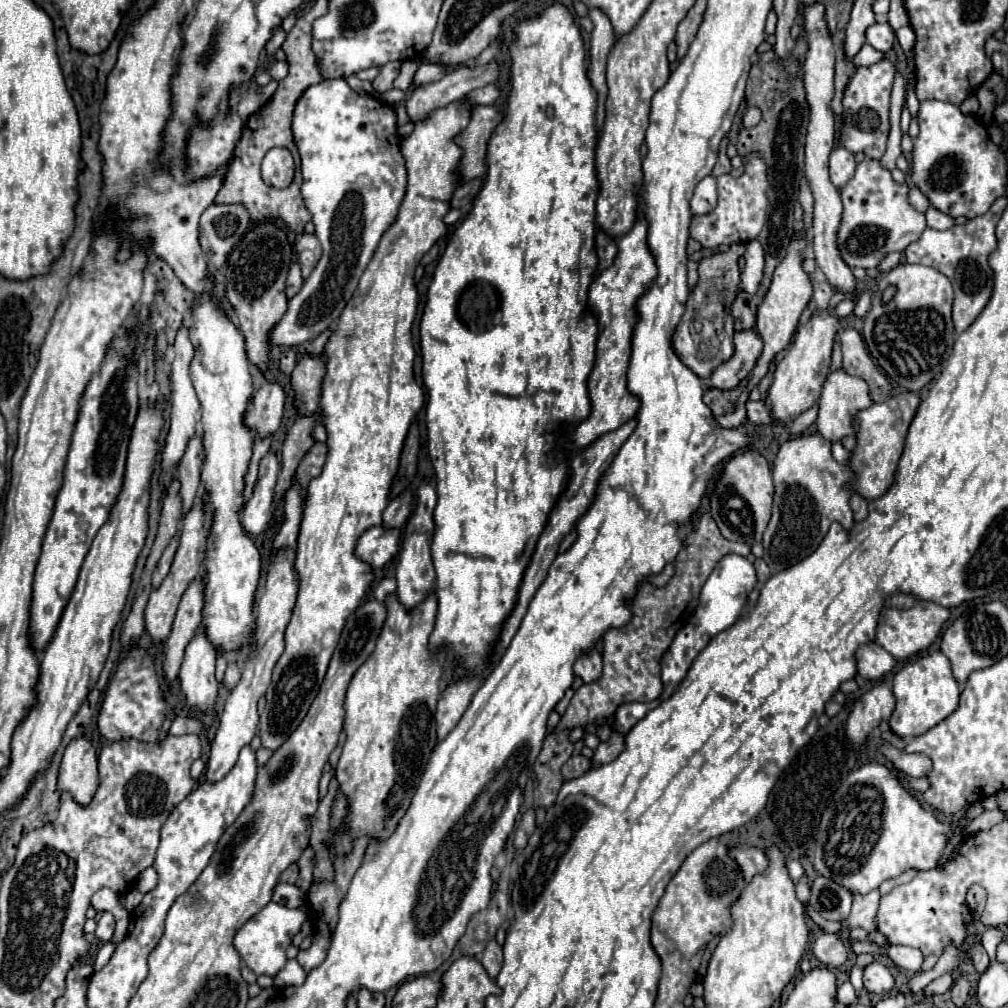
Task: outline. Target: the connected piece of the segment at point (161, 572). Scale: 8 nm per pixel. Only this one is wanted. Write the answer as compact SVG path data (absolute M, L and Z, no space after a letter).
M178 536L172 538L172 542L166 546L166 550L164 550L164 554L162 554L162 558L160 558L154 574L152 574L152 588L154 588L154 590L156 590L156 588L160 586L160 582L166 578L166 574L168 574L168 570L170 570L170 566L172 566L172 558L174 558L176 546L178 546Z

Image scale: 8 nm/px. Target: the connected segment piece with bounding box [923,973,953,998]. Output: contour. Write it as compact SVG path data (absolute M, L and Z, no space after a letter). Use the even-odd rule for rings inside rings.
M946 973L936 978L923 990L923 997L926 998L932 997L935 994L944 994L951 988L952 983L952 974Z

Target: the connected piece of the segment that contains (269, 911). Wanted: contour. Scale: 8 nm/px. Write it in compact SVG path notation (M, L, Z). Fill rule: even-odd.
M266 904L256 916L252 916L234 936L234 948L238 950L242 962L254 972L254 974L266 974L274 976L280 972L286 964L286 948L292 944L294 934L300 932L300 926L306 922L306 912L302 910L290 910L280 904Z

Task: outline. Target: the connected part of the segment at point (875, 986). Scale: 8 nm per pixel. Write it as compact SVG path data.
M874 960L864 968L864 988L874 996L884 996L894 988L894 978L886 964Z

